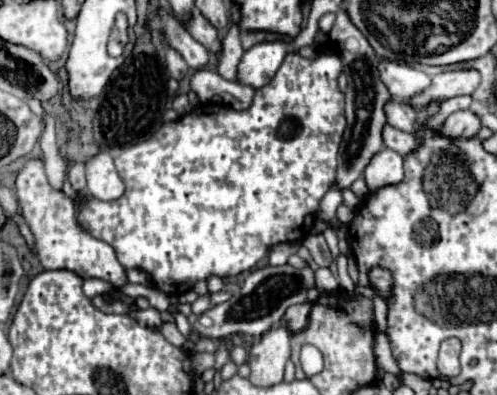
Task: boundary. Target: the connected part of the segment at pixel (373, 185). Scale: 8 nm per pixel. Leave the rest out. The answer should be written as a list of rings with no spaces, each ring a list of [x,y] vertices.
[[[379,151],[365,169],[365,181],[369,191],[377,191],[387,185],[403,181],[403,157],[397,151]]]

